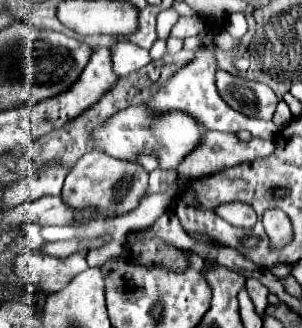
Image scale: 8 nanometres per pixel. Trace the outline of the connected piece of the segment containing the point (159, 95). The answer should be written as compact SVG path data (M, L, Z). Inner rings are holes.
M205 44L203 50L199 50L193 60L179 70L175 70L169 80L145 102L147 108L155 114L165 114L165 112L185 112L191 118L197 120L199 126L207 130L221 130L221 132L241 132L249 130L253 136L259 138L273 138L277 132L277 126L273 122L261 120L261 118L247 118L245 114L239 114L237 110L231 110L221 96L217 94L215 88L215 44Z

